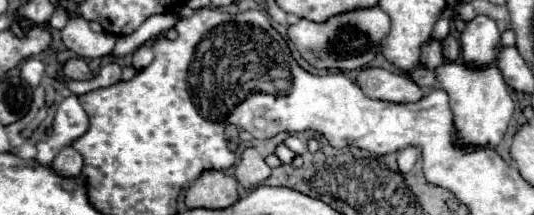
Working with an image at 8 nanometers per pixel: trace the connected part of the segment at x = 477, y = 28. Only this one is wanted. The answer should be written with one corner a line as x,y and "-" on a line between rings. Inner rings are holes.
477,16
465,26
461,34
461,56
469,68
487,68
495,60
499,48
501,32
497,30
497,24
491,18

